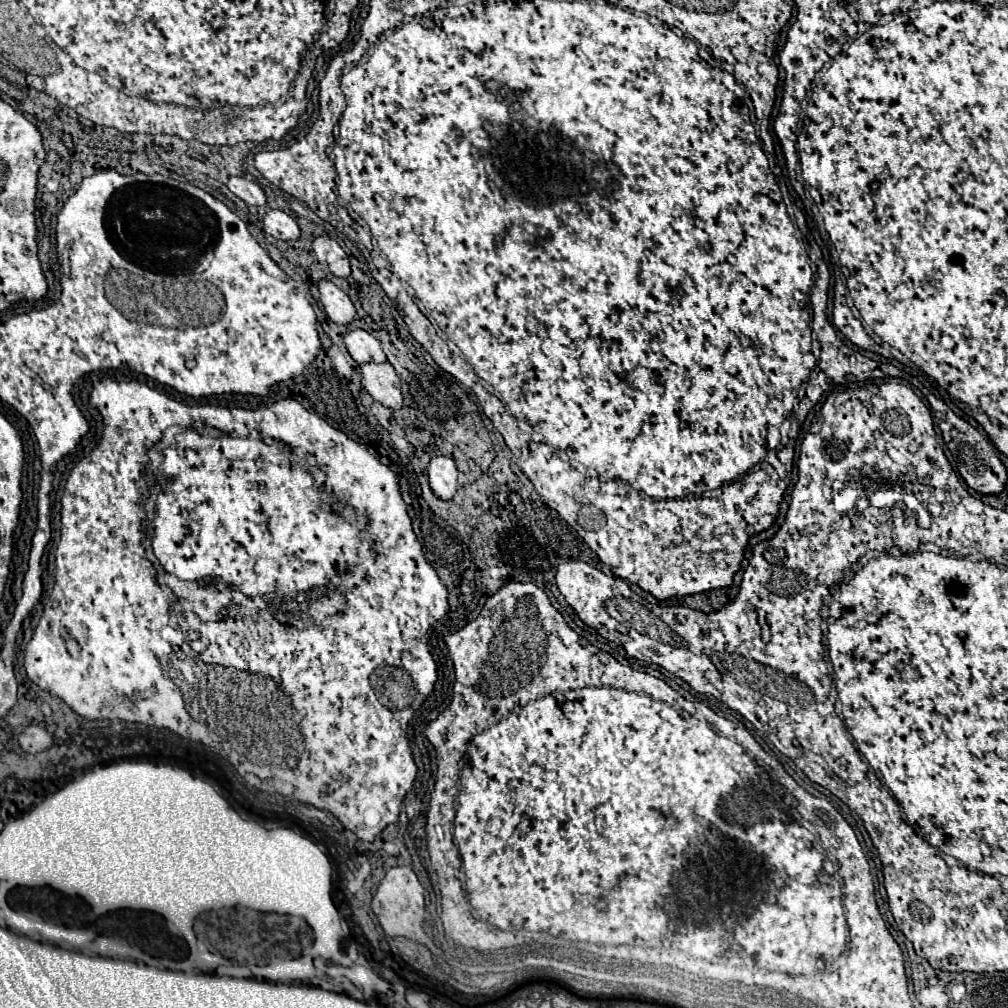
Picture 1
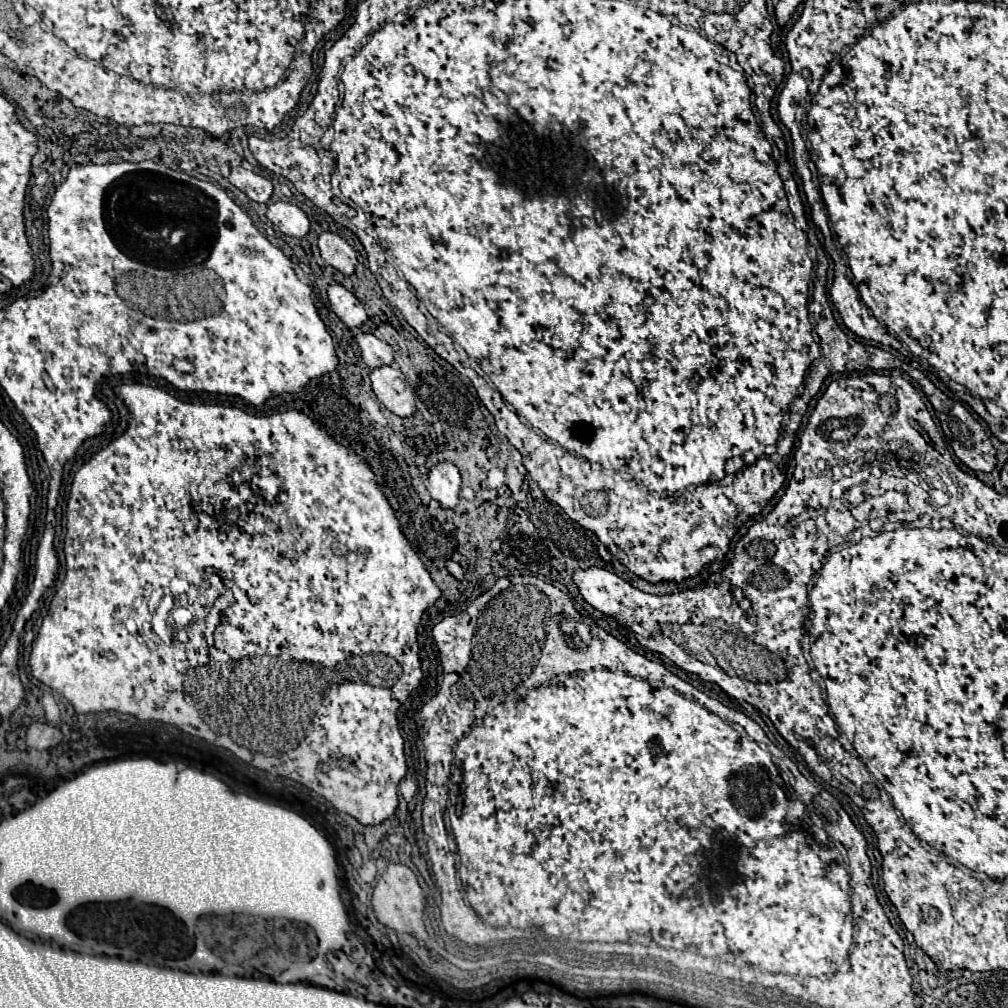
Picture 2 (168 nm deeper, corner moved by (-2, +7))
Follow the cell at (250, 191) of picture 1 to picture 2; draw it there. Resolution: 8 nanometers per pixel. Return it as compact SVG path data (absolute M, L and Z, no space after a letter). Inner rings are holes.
M243 167L231 169L229 181L231 181L239 191L243 191L249 199L253 199L253 201L257 201L257 203L267 203L269 197L271 197L271 193L273 193L271 181L267 181L265 177L253 173L253 171L247 171L247 169L243 169Z

